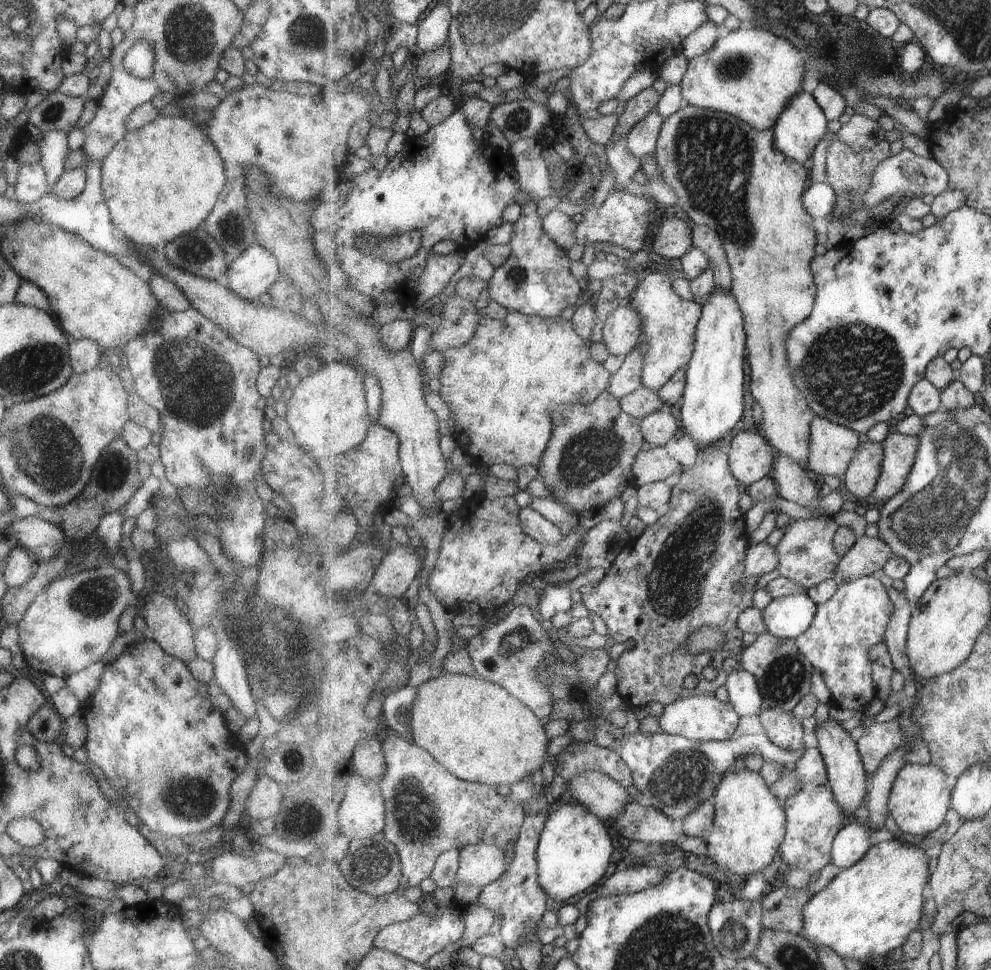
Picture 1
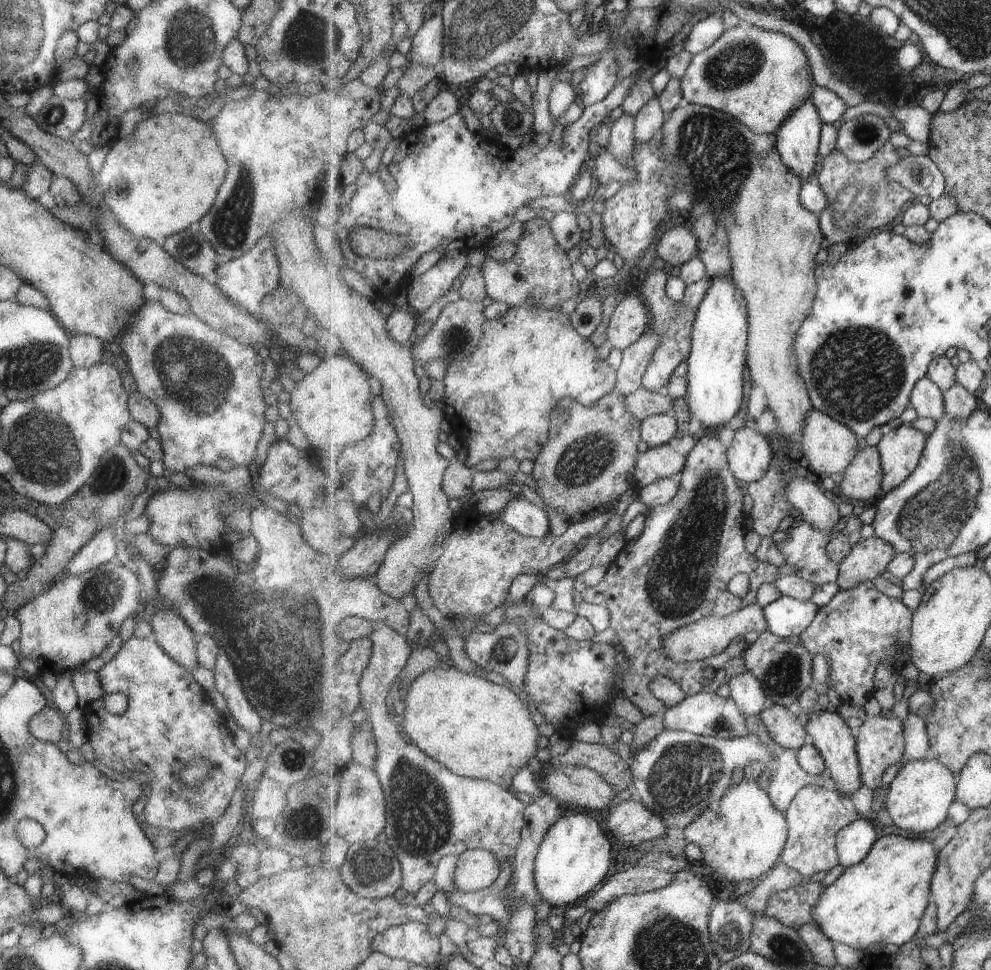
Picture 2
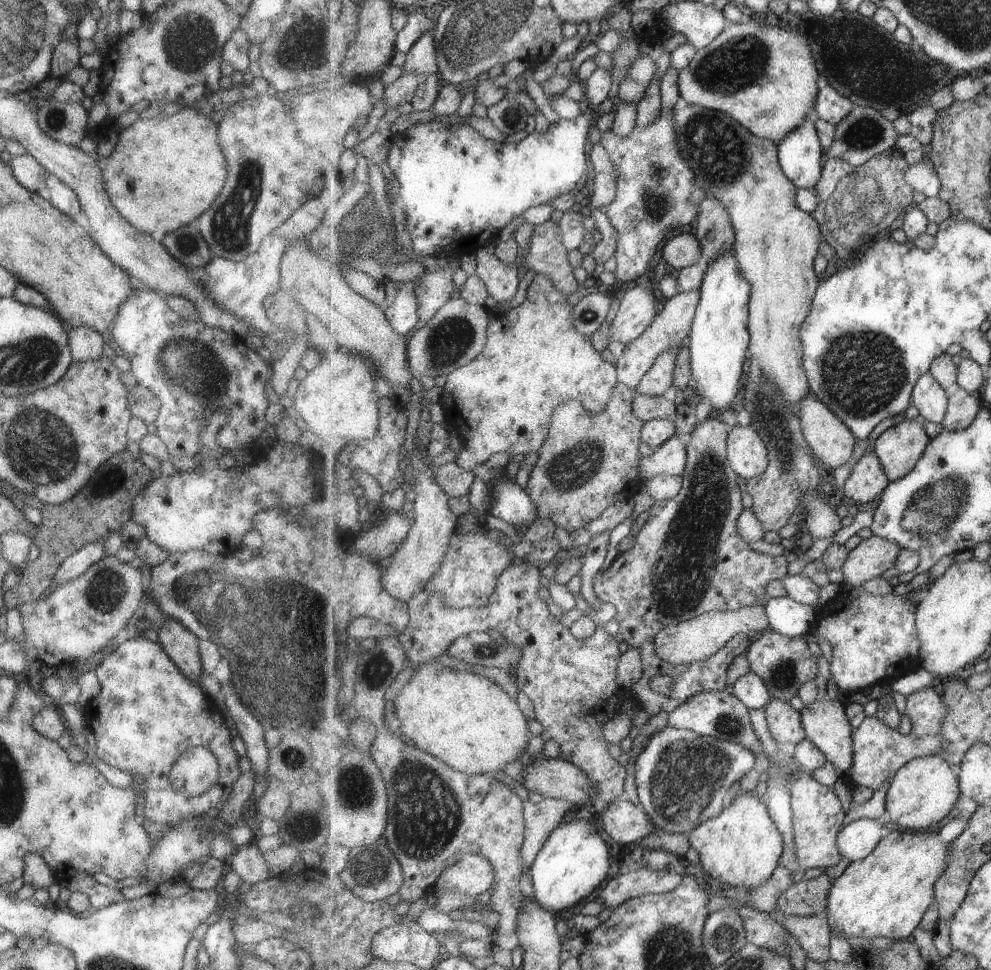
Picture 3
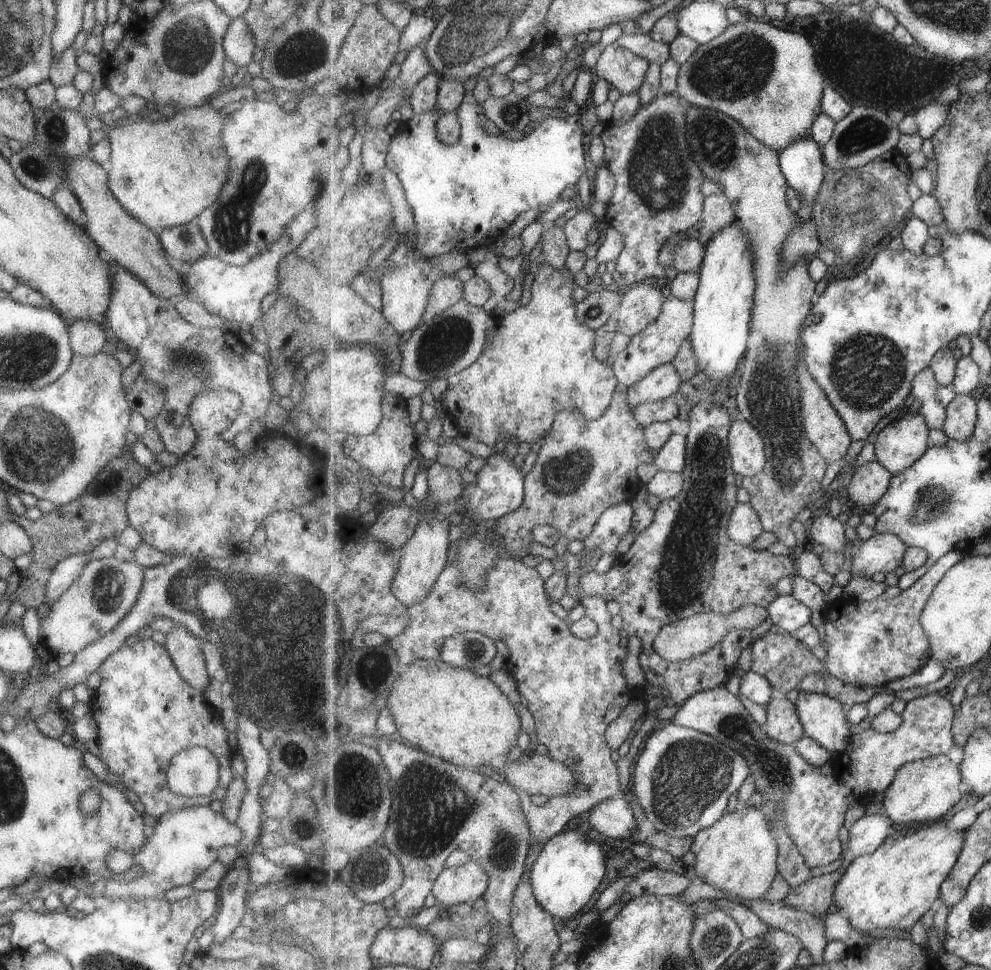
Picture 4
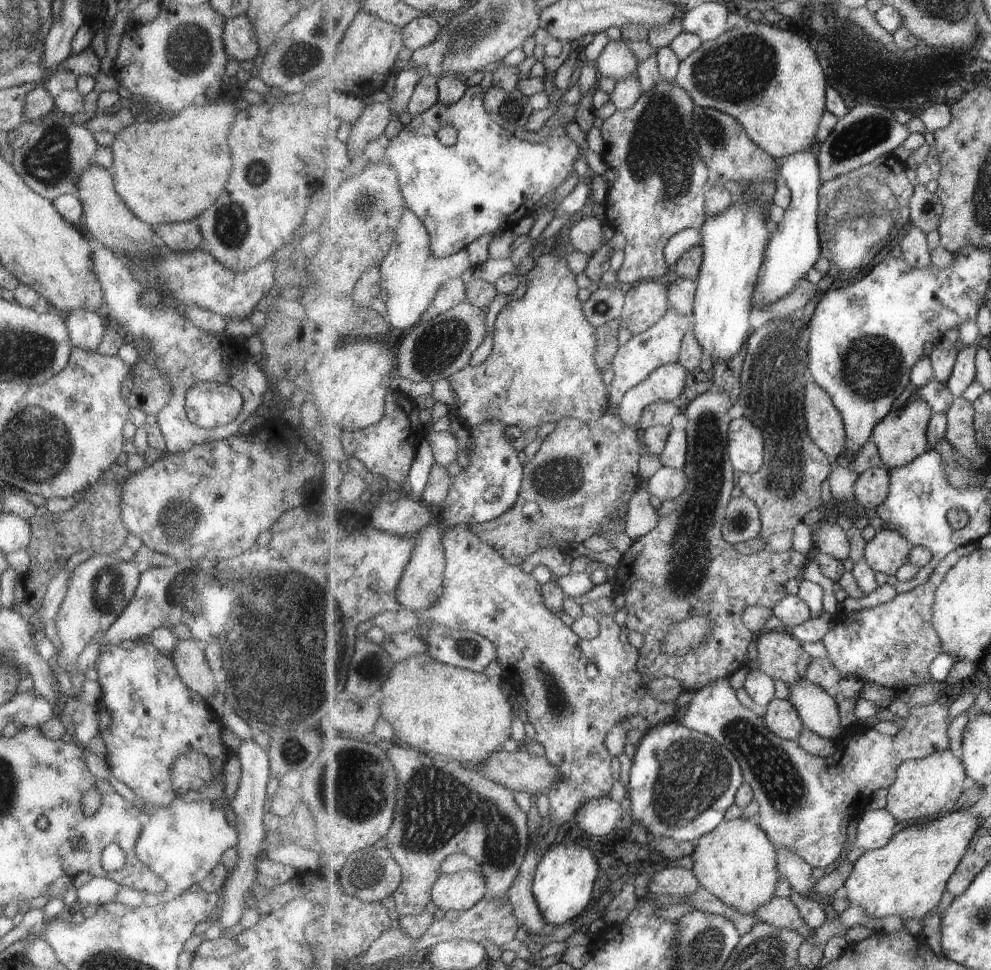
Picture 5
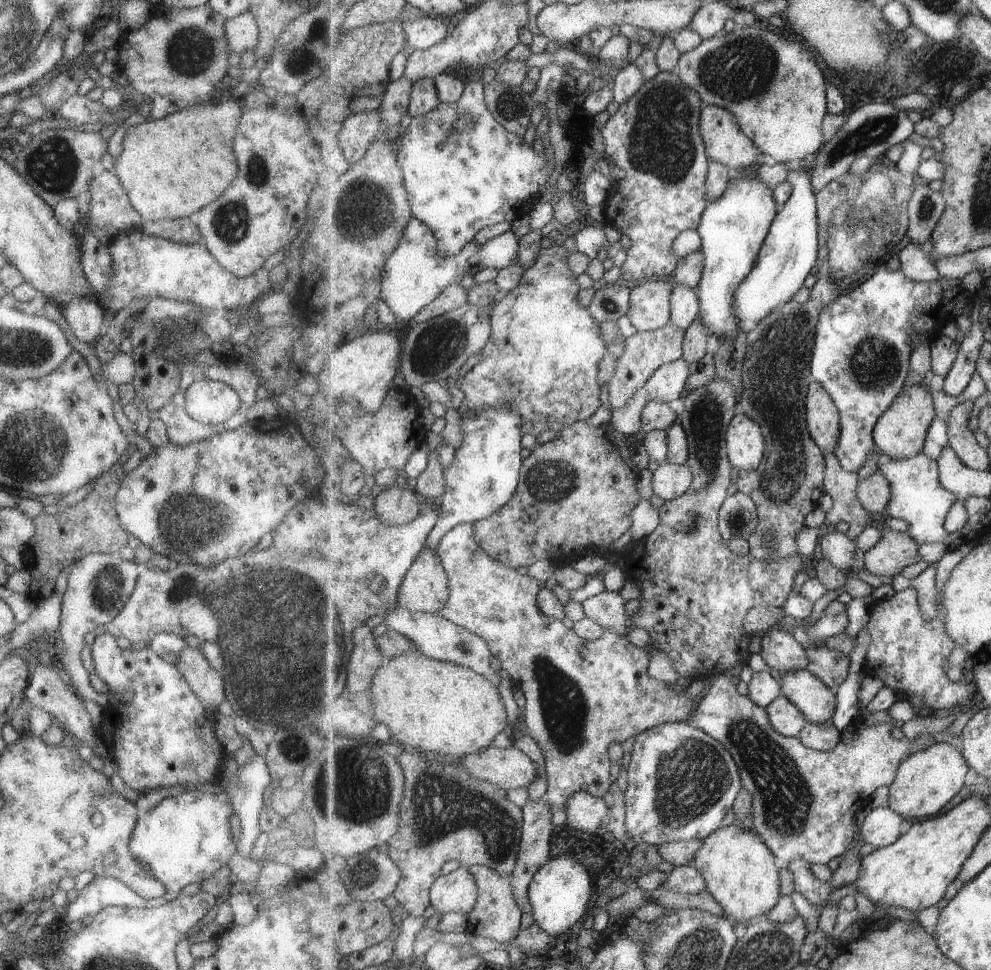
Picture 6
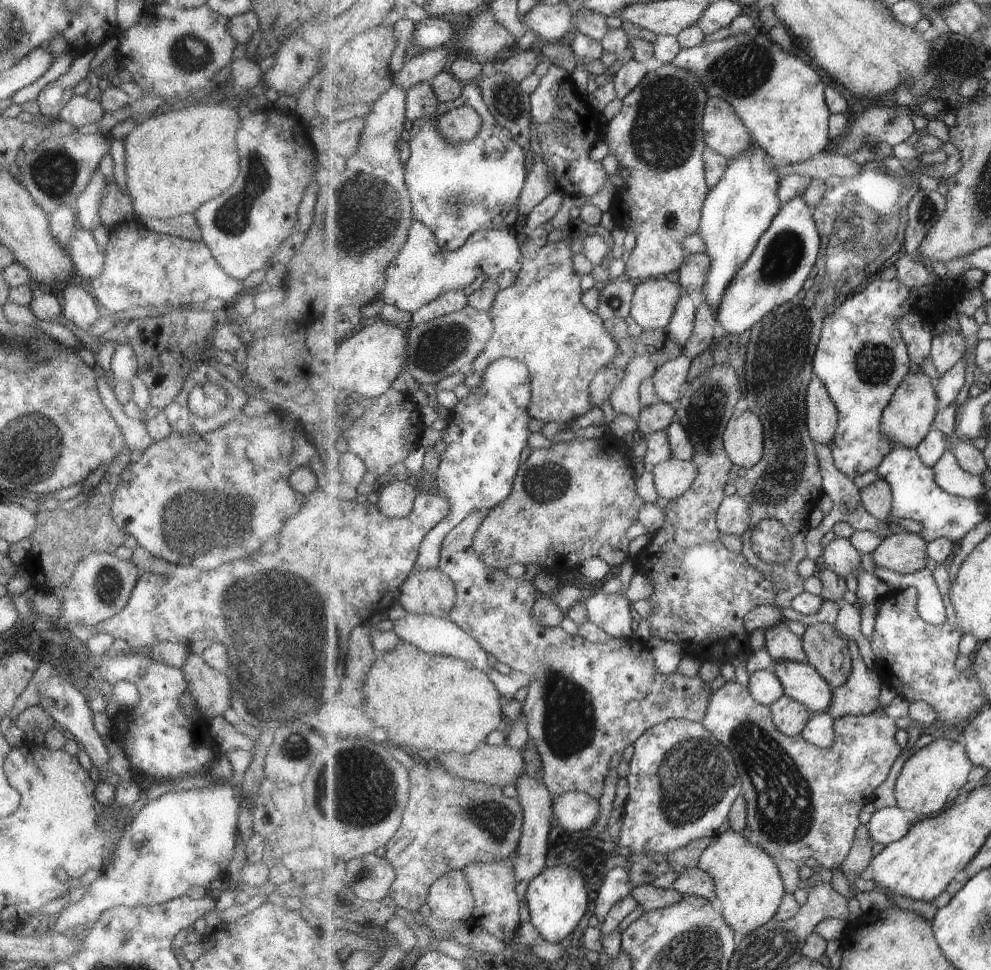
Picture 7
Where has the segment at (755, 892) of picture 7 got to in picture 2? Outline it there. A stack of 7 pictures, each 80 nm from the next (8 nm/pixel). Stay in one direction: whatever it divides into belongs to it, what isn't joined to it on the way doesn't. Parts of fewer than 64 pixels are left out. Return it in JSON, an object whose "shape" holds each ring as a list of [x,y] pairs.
{"shape":[[[742,778],[738,784],[731,784],[721,801],[711,804],[681,835],[701,848],[702,861],[709,864],[714,877],[745,882],[767,877],[779,864],[787,851],[789,832],[786,814],[775,808],[770,793],[756,781]]]}

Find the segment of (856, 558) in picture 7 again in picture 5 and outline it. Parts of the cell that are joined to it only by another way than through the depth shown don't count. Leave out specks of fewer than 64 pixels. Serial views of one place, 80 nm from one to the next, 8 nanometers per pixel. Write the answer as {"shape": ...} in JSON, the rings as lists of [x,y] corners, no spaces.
{"shape":[[[823,519],[815,526],[815,542],[821,553],[845,562],[853,554],[846,530],[837,523]]]}

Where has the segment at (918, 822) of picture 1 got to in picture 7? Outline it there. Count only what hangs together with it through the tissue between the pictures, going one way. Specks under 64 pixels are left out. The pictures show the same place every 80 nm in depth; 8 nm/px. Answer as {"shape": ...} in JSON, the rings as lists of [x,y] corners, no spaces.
{"shape":[[[937,739],[920,748],[905,761],[896,782],[898,806],[911,815],[931,816],[956,799],[963,784],[969,782],[973,762],[961,739]]]}

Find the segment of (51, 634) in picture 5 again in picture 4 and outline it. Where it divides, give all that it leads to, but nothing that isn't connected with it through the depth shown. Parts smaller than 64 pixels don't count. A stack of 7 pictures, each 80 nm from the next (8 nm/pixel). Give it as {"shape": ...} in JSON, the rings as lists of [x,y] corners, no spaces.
{"shape":[[[75,553],[58,562],[46,580],[44,590],[44,603],[53,604],[67,590],[67,587],[75,580],[75,576],[87,562],[85,553]]]}

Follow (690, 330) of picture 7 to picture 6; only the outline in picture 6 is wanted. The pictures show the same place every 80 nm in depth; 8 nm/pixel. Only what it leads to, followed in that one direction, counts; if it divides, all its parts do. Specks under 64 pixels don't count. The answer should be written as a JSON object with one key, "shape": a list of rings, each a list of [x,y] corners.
{"shape":[[[675,284],[671,304],[672,317],[670,322],[686,332],[700,316],[700,298],[697,290]]]}

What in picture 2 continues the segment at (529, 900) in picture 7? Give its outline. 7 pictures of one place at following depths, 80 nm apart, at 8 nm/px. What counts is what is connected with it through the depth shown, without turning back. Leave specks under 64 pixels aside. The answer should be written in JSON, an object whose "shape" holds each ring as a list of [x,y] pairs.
{"shape":[[[566,808],[557,824],[547,832],[536,857],[535,881],[543,901],[550,906],[566,907],[578,903],[607,878],[611,868],[611,850],[611,840],[595,818]]]}

